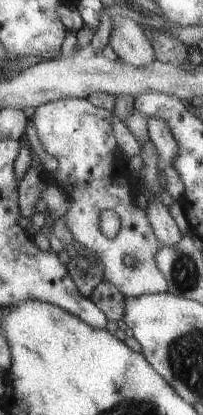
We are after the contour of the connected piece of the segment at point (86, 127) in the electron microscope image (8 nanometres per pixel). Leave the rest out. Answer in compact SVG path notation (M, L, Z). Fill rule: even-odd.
M68 98L34 107L31 121L33 121L36 128L36 135L42 144L42 149L55 158L59 164L57 171L47 172L47 174L49 174L50 182L59 186L69 196L69 207L63 215L66 226L71 232L72 238L79 244L83 244L87 251L96 256L102 266L103 278L120 289L125 298L165 292L168 284L157 264L155 264L159 242L147 220L145 210L142 211L134 202L137 192L136 183L131 182L133 175L127 173L125 158L115 152L115 148L118 148L118 146L112 133L111 119L113 117L113 112L95 108L87 99ZM105 209L114 210L120 218L119 230L113 238L106 238L99 231L99 212ZM125 254L132 255L135 258L134 265L125 266L121 262L121 258Z

